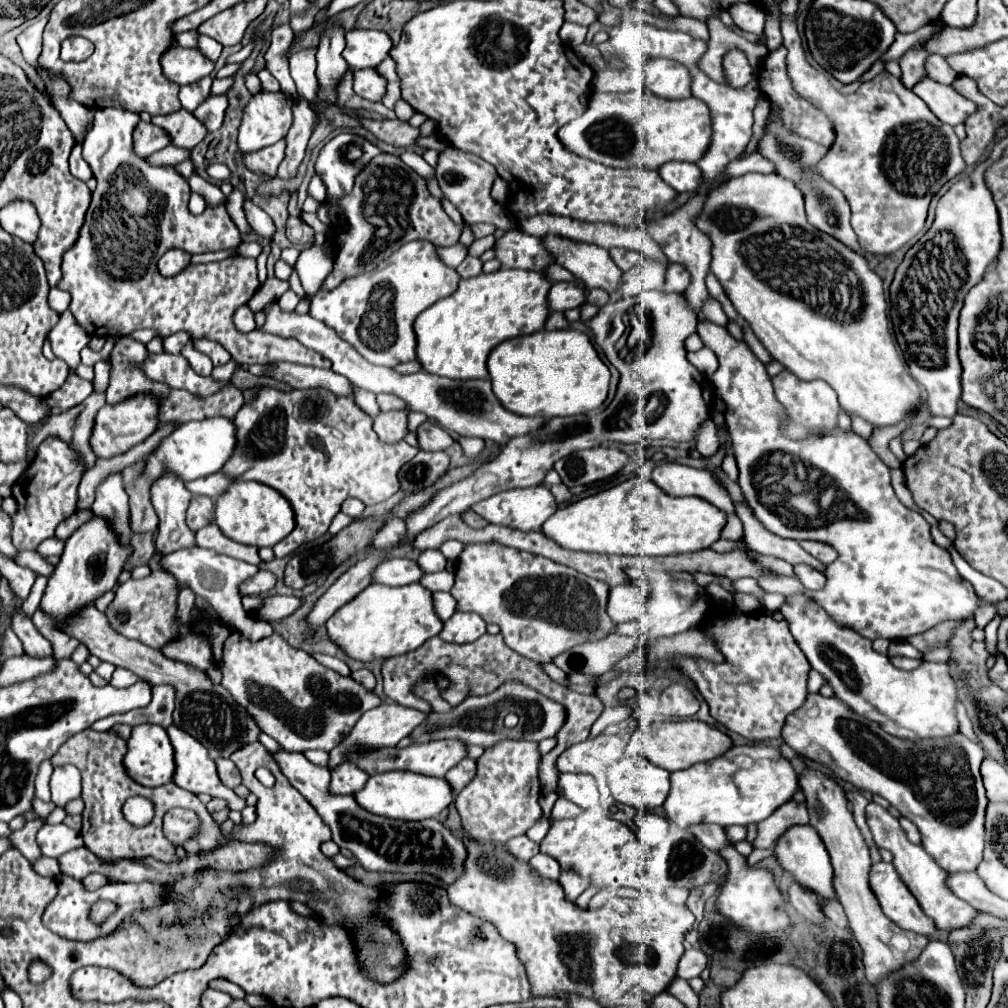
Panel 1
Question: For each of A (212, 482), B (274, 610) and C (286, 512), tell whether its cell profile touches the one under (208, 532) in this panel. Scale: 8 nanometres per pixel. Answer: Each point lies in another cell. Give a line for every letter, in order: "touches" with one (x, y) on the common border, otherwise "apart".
A: apart
B: apart
C: touches (233, 539)

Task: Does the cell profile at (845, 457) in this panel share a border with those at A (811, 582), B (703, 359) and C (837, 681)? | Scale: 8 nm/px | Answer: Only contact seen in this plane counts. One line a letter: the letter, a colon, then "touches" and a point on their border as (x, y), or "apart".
A: touches (817, 589)
B: touches (716, 358)
C: touches (832, 617)

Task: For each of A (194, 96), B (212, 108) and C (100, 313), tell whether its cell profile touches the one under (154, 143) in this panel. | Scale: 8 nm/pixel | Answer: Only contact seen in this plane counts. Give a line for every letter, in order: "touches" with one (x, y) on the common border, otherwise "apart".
A: apart
B: apart
C: touches (133, 142)

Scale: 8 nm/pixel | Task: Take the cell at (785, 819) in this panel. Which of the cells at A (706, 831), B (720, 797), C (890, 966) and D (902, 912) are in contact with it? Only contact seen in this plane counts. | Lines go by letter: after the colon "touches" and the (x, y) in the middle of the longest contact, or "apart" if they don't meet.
A: apart
B: touches (774, 809)
C: touches (807, 811)
D: apart

